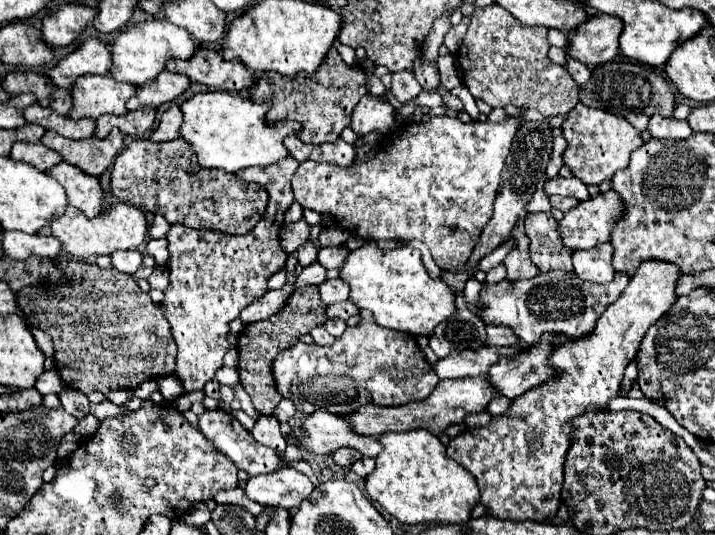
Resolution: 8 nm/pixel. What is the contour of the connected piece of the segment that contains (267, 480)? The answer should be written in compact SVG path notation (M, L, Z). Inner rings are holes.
M282 468L278 472L256 476L246 484L248 486L244 486L244 490L248 498L260 502L262 506L274 504L282 508L298 506L314 490L312 480L294 468Z

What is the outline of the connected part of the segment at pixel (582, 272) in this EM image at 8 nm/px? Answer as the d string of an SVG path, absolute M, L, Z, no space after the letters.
M598 244L588 250L574 250L574 272L580 280L608 284L614 280L612 268L612 244Z

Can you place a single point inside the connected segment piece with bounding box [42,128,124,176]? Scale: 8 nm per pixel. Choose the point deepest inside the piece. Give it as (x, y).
(92, 155)

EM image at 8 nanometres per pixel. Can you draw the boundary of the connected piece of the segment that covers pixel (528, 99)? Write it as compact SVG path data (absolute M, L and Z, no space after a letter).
M476 8L472 22L458 50L458 64L464 72L464 84L476 100L484 100L492 108L508 104L518 108L534 108L544 116L568 114L578 104L578 84L564 66L548 60L548 28L530 28L520 24L504 8Z

